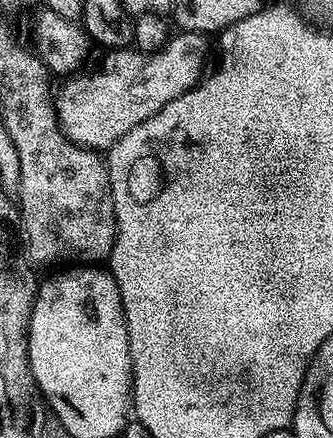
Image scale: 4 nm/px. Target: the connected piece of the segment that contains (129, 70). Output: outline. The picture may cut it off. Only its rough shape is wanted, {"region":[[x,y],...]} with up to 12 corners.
{"region":[[180,31],[156,52],[106,53],[58,85],[55,113],[83,148],[110,150],[205,75]]}

